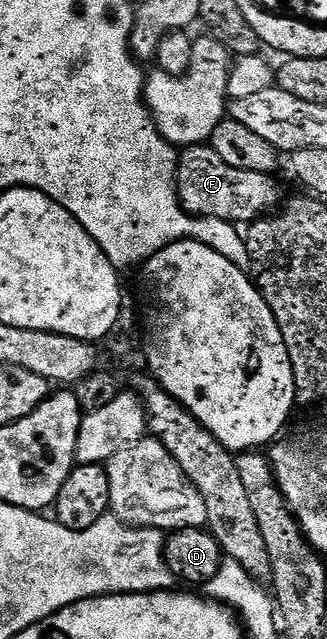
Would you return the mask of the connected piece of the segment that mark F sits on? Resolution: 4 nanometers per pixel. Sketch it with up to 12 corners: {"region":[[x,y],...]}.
{"region":[[204,143],[177,156],[190,215],[249,225],[282,206],[281,187]]}

